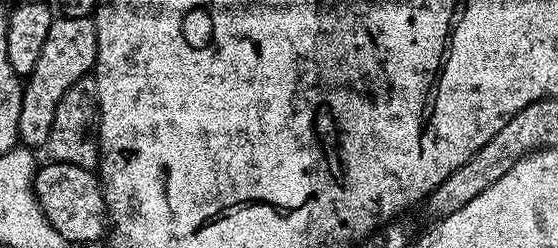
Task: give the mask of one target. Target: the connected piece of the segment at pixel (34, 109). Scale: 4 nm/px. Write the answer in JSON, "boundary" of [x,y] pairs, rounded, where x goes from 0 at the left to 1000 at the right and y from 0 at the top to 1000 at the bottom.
{"boundary":[[[111,65],[99,77],[97,101],[86,121],[79,202],[72,202],[72,238],[65,246],[57,298],[43,323],[32,560],[45,593],[56,605],[81,601],[86,540],[93,524],[93,476],[108,395],[115,395],[115,363],[122,363],[129,331],[163,302],[174,214],[172,105],[161,65]]]}

